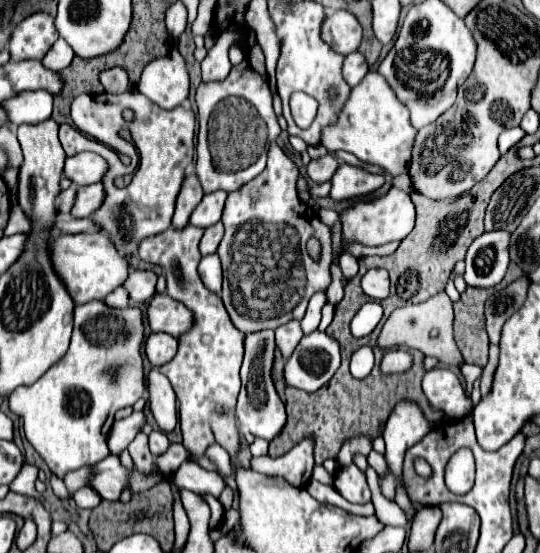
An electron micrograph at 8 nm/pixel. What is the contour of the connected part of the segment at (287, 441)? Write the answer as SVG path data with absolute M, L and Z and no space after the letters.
M359 274L347 282L345 286L345 298L335 306L335 316L333 322L329 324L329 328L325 332L329 332L331 338L337 338L339 346L341 346L341 368L335 372L333 380L329 380L329 384L325 384L325 388L321 388L321 392L297 392L295 388L285 388L285 406L287 406L287 424L281 432L281 436L277 436L275 440L271 440L269 444L269 456L277 458L283 456L285 452L291 450L293 444L297 444L297 440L301 440L301 436L313 434L317 440L317 448L315 448L315 462L323 464L327 458L337 460L337 454L343 446L343 442L355 438L355 436L369 436L369 438L377 438L383 434L385 422L389 418L389 414L393 412L395 404L403 398L411 398L415 394L421 394L421 380L425 374L425 366L423 366L423 358L415 358L413 368L409 370L409 374L393 374L393 376L383 376L379 372L379 362L381 362L381 354L375 354L375 368L371 370L371 374L363 380L357 380L349 374L349 358L351 354L363 346L363 344L371 344L367 340L357 340L353 338L349 324L353 320L353 316L357 314L357 296L365 296L361 292L359 286Z

